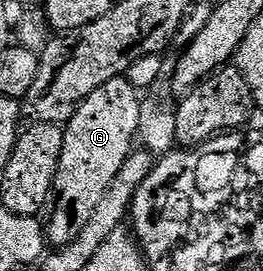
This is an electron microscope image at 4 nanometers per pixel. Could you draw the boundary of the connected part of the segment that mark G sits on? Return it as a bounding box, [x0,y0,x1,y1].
[47,77,143,246]

